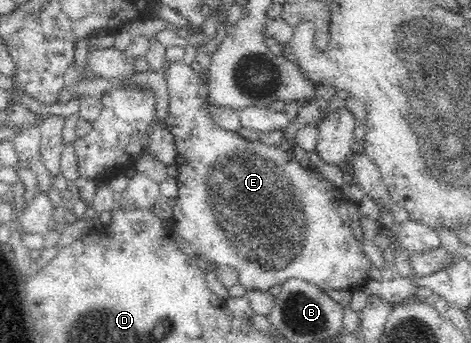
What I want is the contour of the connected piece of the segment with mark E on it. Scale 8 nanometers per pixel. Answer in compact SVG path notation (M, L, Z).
M184 61L168 62L166 66L167 68L162 71L164 78L166 78L166 84L168 84L169 111L163 121L168 126L170 133L172 133L172 139L176 144L176 164L178 167L178 176L175 178L178 184L178 196L171 218L171 222L174 223L174 233L186 240L204 261L215 263L218 268L222 266L234 268L239 275L238 283L247 290L269 291L270 287L274 287L274 285L281 286L291 279L307 281L326 292L330 291L330 289L348 289L350 292L360 290L362 281L369 279L368 274L372 262L366 256L363 243L355 239L354 232L352 232L352 226L350 226L352 224L350 217L352 206L341 188L332 186L330 182L324 180L320 173L300 164L293 155L293 150L287 146L275 147L260 141L250 141L236 132L218 127L218 125L214 124L214 120L210 118L210 114L208 114L207 103L198 94L199 79L196 77L195 69Z

